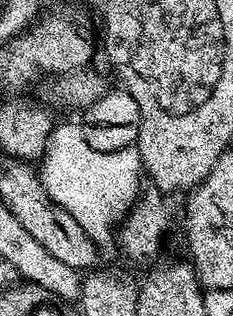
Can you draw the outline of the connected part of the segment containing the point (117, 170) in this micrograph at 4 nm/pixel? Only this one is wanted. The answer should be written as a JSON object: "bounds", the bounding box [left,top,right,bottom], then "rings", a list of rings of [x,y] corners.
{"bounds":[38,131,142,246],"rings":[[[53,131],[48,146],[38,164],[40,181],[55,204],[62,206],[86,230],[86,234],[97,246],[113,243],[117,222],[132,210],[141,195],[140,176],[142,165],[139,155],[113,154],[94,150],[86,142],[83,131]]]}

